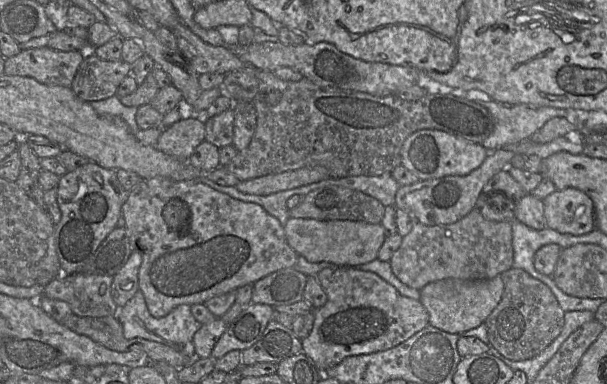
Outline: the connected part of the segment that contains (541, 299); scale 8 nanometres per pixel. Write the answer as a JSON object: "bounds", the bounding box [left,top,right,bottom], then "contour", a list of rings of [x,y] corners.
{"bounds":[485,268,565,361],"contour":[[[519,268],[500,274],[504,291],[495,309],[485,320],[492,345],[513,361],[531,359],[541,353],[561,333],[565,311],[551,289],[540,280]]]}

